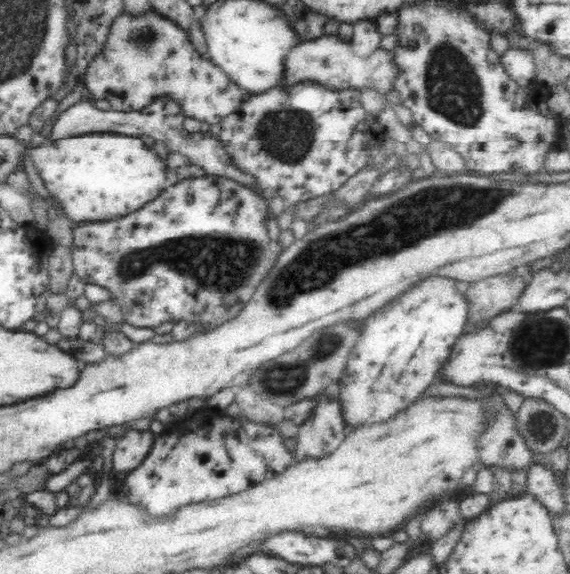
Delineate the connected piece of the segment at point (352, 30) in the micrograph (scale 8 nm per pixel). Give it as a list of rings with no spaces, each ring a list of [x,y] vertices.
[[[359,20],[350,25],[345,32],[353,57],[357,59],[369,59],[375,50],[387,43],[373,20]]]

